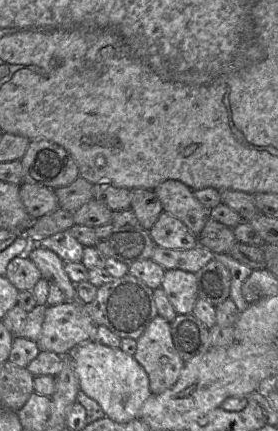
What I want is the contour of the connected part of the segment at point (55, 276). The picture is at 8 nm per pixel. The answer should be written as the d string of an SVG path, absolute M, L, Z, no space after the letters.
M33 245L27 255L40 270L42 278L50 284L59 286L66 294L67 300L77 300L76 284L64 270L64 261L53 251Z

